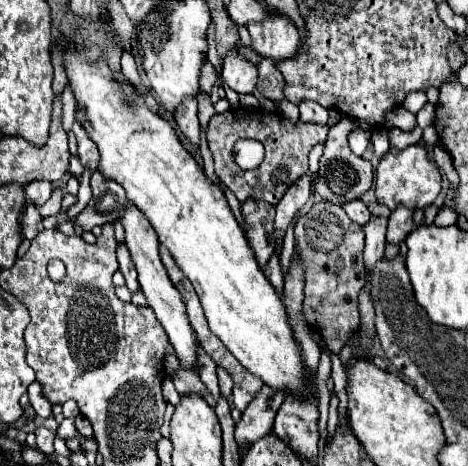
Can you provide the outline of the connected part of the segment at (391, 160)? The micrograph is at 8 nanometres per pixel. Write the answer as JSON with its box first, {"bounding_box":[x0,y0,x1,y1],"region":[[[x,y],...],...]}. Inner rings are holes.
{"bounding_box":[376,143,442,211],"region":[[[424,143],[410,145],[402,151],[390,147],[388,153],[380,159],[380,165],[376,167],[376,201],[386,205],[390,211],[396,209],[398,203],[410,209],[424,209],[438,197],[440,183],[442,183],[440,171],[436,163],[430,159]]]}

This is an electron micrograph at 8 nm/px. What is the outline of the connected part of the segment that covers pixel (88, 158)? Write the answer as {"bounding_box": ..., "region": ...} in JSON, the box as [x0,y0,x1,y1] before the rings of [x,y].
{"bounding_box":[74,123,98,173],"region":[[[74,123],[74,135],[76,135],[76,141],[78,141],[78,153],[76,157],[80,159],[80,163],[84,167],[90,169],[90,173],[96,171],[96,165],[98,165],[98,149],[94,147],[94,141],[90,141],[90,137],[86,135],[84,127],[80,123]]]}

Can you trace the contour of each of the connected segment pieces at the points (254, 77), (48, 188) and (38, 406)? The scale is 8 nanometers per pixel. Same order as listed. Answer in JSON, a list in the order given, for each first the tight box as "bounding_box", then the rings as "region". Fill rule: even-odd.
[{"bounding_box":[222,53,258,95],"region":[[[240,53],[226,55],[222,65],[222,79],[224,79],[224,85],[234,89],[238,95],[252,93],[258,81],[258,69]]]},{"bounding_box":[24,181,52,209],"region":[[[34,181],[34,183],[28,183],[24,187],[24,193],[28,197],[28,201],[40,209],[48,199],[50,199],[50,193],[52,193],[52,183],[50,181]]]},{"bounding_box":[28,381,52,419],"region":[[[34,381],[30,387],[28,387],[28,395],[30,395],[30,403],[36,411],[38,417],[46,419],[52,415],[52,403],[46,399],[46,395],[42,393],[42,385],[38,381]]]}]

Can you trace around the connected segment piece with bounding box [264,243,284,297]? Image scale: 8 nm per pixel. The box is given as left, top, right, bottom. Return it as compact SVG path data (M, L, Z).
M282 243L276 247L274 255L270 257L268 265L264 267L266 279L270 281L270 285L274 285L274 291L278 293L278 297L282 297L282 285L284 285L284 277L282 277L282 265L280 265L280 253L282 253Z

